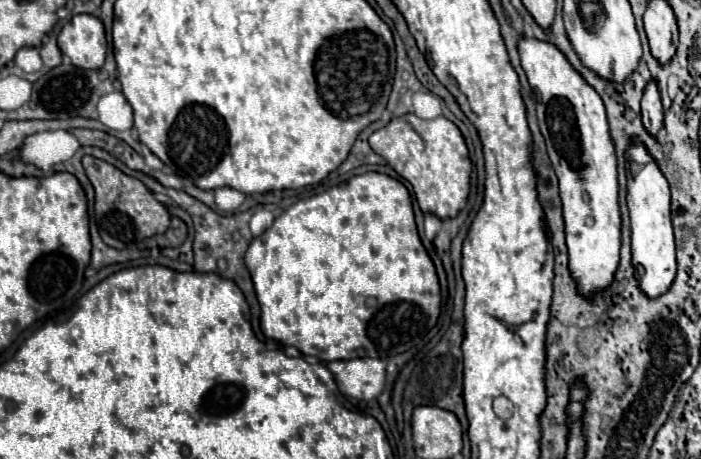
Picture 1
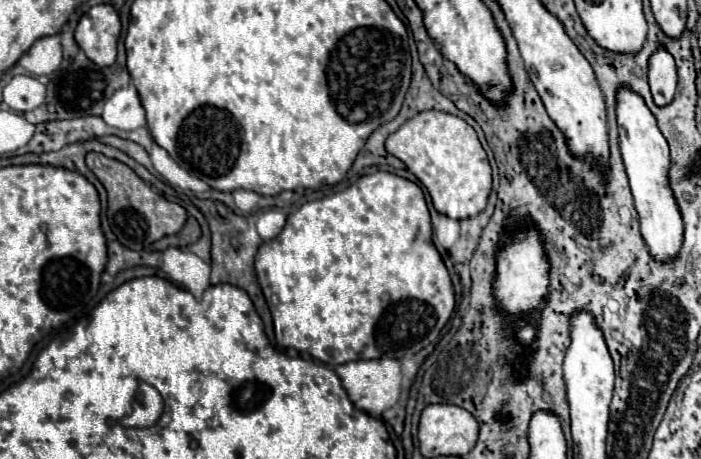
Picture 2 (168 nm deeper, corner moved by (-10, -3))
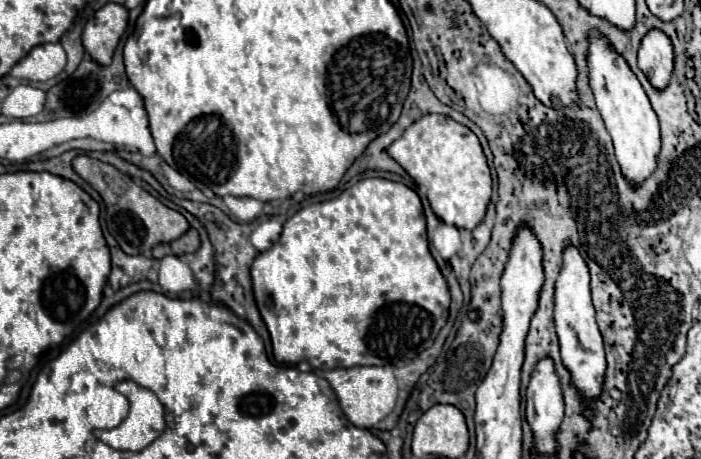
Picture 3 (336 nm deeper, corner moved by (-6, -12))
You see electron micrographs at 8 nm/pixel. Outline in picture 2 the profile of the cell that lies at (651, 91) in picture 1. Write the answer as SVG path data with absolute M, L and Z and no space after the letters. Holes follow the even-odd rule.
M657 49L649 59L649 85L657 107L665 107L673 101L677 71L673 57L665 49Z

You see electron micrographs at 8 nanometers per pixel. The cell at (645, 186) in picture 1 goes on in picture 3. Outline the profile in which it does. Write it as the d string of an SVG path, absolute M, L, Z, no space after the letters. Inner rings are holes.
M597 34L597 36L589 36L587 42L589 42L587 72L589 72L591 92L595 96L601 118L607 126L607 132L613 138L615 156L621 164L621 170L623 170L625 178L637 186L645 178L649 178L657 166L657 154L661 148L657 114L651 108L651 102L645 94L639 78L631 72L625 58L611 48L609 40L605 36Z

